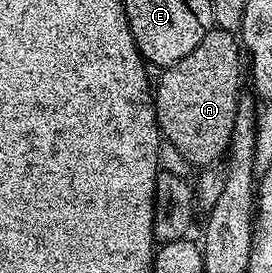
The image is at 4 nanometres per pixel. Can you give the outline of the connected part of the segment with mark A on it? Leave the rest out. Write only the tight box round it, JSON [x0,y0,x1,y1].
[155,26,242,168]

